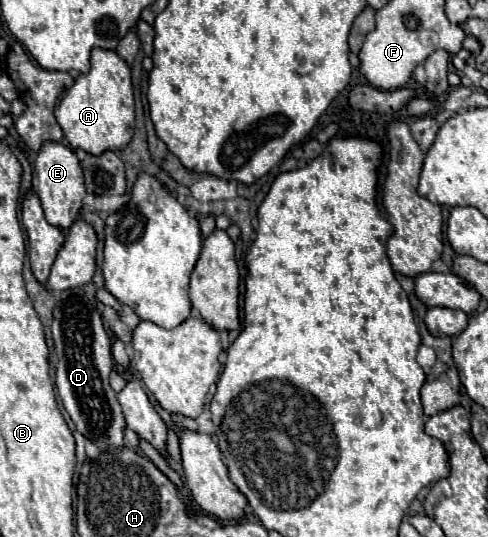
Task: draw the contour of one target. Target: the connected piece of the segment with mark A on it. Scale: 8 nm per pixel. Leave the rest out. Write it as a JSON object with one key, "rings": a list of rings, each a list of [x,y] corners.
{"rings":[[[93,49],[91,71],[75,79],[75,85],[55,107],[55,119],[61,125],[69,147],[75,151],[83,149],[97,157],[105,151],[123,149],[131,141],[135,125],[131,71],[127,63],[115,51]]]}

